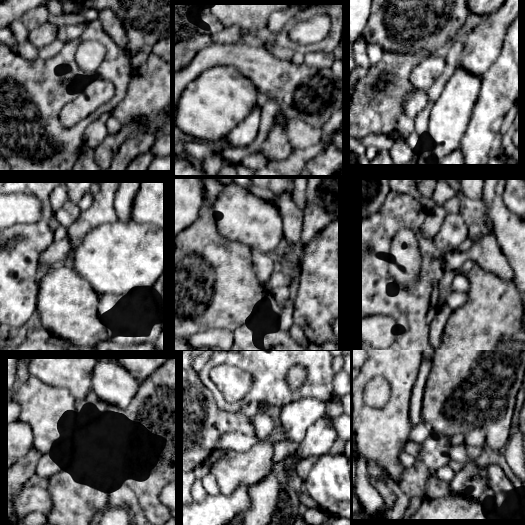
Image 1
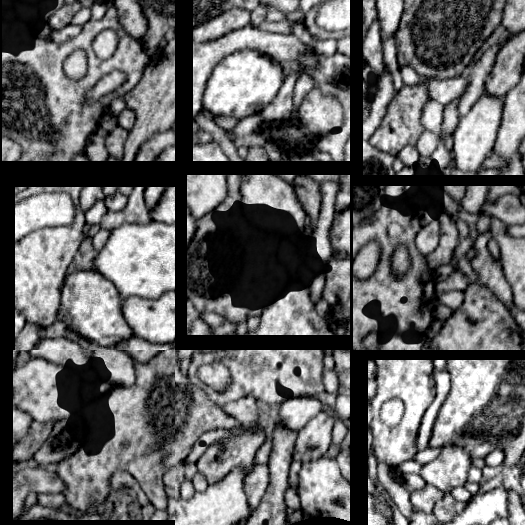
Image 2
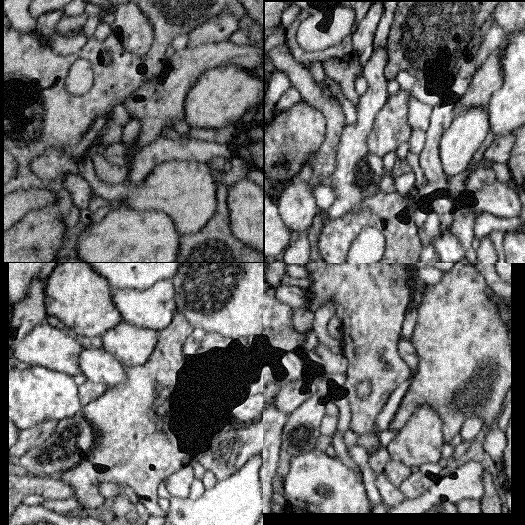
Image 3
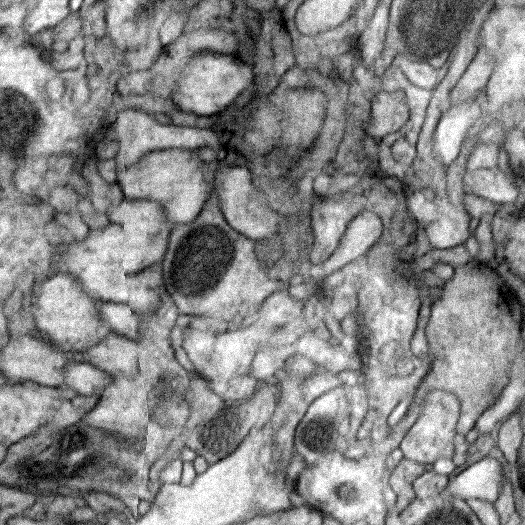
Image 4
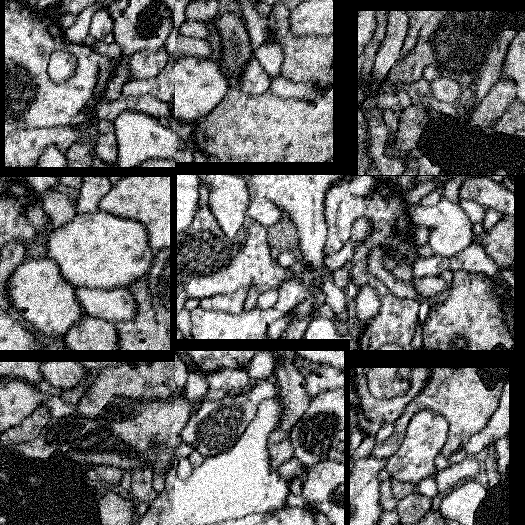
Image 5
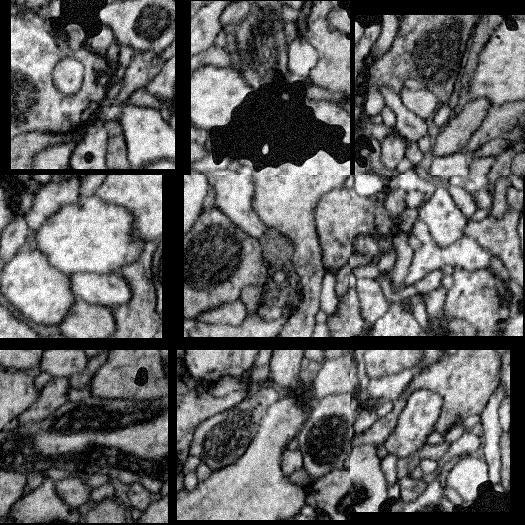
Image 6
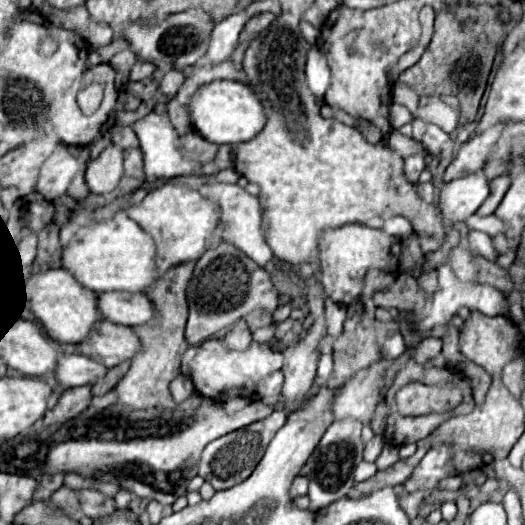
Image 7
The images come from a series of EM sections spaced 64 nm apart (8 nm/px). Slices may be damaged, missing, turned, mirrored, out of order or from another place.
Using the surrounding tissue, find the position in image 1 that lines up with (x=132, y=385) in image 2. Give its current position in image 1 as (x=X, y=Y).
(x=126, y=401)

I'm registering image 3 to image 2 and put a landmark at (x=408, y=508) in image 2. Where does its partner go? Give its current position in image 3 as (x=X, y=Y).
(x=377, y=486)

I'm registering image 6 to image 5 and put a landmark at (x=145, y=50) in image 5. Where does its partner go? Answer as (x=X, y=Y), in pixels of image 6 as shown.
(x=148, y=51)

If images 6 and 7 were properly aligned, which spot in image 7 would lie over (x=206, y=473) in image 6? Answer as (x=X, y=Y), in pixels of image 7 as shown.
(x=211, y=493)

